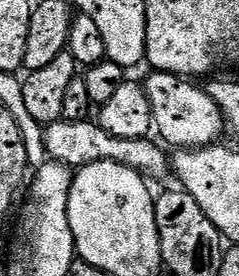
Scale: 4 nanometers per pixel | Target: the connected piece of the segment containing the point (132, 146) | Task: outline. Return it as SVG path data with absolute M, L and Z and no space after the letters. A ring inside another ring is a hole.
M59 121L49 124L45 128L45 133L46 148L50 159L55 163L64 163L71 169L87 167L96 161L116 161L120 165L130 167L150 181L162 179L166 174L169 176L172 171L171 160L161 151L163 148L157 142L155 142L156 144L150 143L149 138L121 139L120 137L112 137L112 133L108 133L94 121L85 123Z

